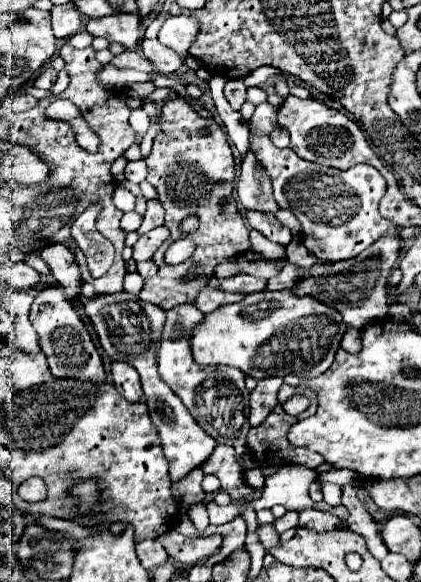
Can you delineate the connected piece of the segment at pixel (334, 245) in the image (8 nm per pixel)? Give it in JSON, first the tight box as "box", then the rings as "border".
{"box":[250,134,398,262],"border":[[[250,134],[250,150],[256,154],[256,162],[260,162],[268,172],[278,206],[294,212],[300,220],[302,242],[316,258],[326,262],[350,260],[380,236],[398,234],[398,224],[392,224],[378,212],[378,202],[386,192],[386,182],[376,168],[358,164],[340,170],[312,164],[298,158],[290,148],[276,148],[268,134]]]}

